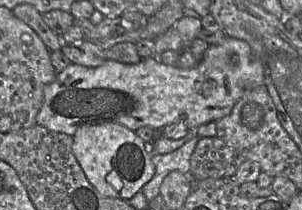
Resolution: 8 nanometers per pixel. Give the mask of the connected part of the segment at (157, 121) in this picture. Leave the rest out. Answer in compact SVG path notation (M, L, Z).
M225 35L221 42L210 45L202 61L190 69L168 66L154 57L141 59L136 64L107 59L97 67L83 67L71 63L56 75L53 82L45 86L36 124L70 136L81 126L103 123L118 123L134 132L143 126L161 130L164 126L177 122L183 122L189 129L197 129L202 124L216 122L229 115L234 105L248 91L263 85L263 66L252 53L249 44Z

